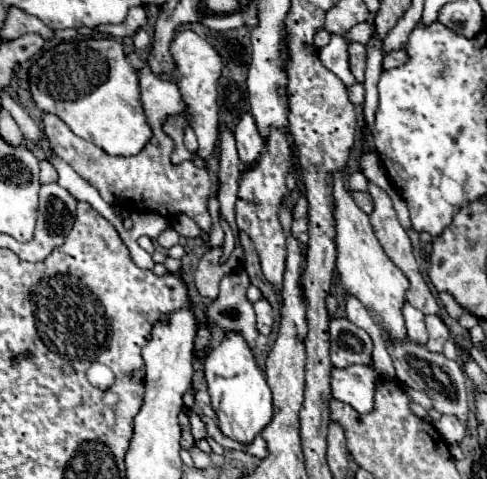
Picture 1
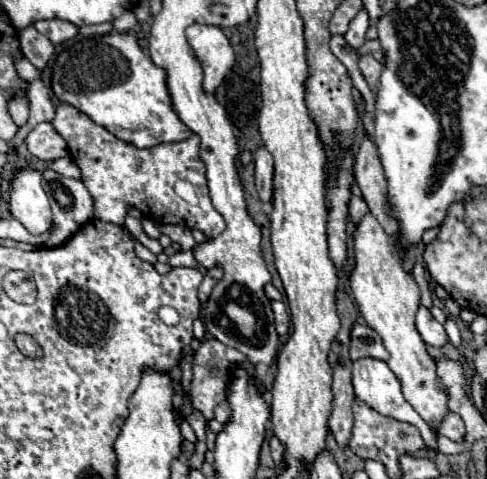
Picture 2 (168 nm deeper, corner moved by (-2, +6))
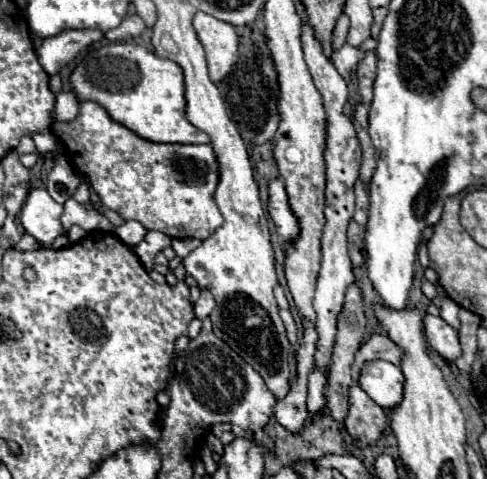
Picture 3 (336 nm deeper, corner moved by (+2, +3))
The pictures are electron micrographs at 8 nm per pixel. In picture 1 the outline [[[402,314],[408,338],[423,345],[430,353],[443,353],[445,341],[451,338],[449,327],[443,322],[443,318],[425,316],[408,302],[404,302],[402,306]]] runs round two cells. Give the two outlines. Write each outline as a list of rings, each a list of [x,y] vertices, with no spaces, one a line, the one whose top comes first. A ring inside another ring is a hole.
[[[408,302],[402,306],[402,314],[405,320],[408,338],[415,343],[424,345],[428,341],[428,333],[425,326],[425,315],[419,309],[416,309]]]
[[[432,315],[425,316],[425,326],[429,337],[423,347],[430,353],[443,353],[445,341],[451,338],[449,327],[443,322],[443,318]]]

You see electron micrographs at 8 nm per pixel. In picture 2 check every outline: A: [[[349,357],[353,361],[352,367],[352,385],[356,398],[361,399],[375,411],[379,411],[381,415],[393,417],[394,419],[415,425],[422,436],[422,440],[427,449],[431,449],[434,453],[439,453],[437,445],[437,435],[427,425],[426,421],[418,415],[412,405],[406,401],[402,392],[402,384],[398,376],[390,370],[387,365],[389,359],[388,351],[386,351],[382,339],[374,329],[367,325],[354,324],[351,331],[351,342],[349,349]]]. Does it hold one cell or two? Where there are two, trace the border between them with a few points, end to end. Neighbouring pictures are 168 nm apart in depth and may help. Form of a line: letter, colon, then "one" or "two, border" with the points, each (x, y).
A: two, border (353, 362), (357, 358), (367, 356), (380, 358), (386, 362)

